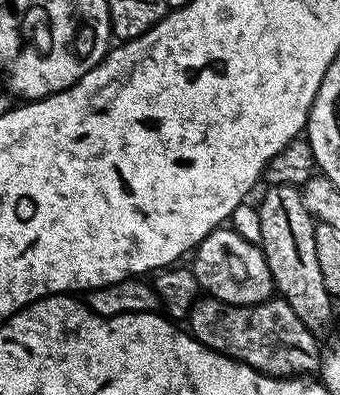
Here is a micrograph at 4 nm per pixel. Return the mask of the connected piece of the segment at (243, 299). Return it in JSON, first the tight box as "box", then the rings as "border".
{"box":[192,227,276,305],"border":[[[219,227],[213,229],[207,237],[199,243],[197,249],[193,250],[192,270],[195,279],[198,280],[199,290],[203,294],[220,299],[229,305],[256,305],[275,296],[276,290],[272,271],[268,271],[268,263],[264,259],[261,248],[255,242],[241,237],[233,227]]]}

